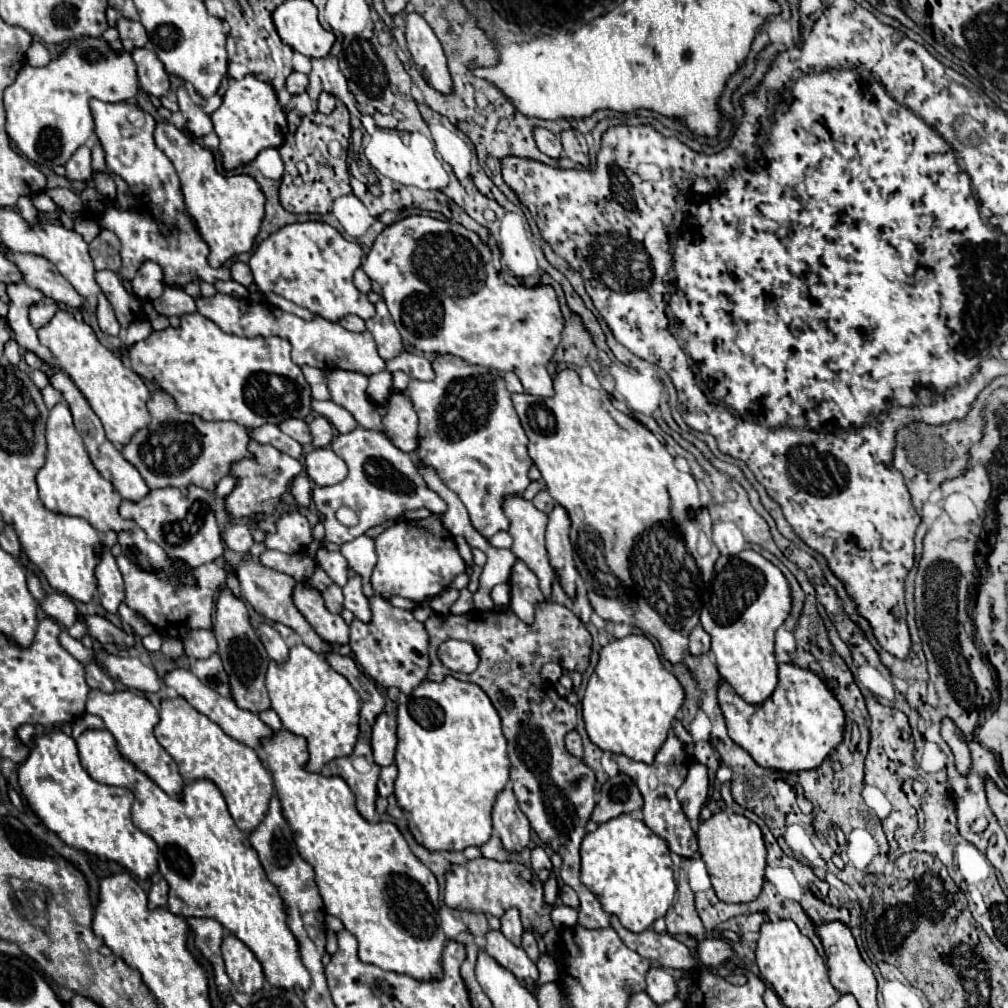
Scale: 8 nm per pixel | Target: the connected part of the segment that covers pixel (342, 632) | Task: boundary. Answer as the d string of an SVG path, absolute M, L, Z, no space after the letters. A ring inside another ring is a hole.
M298 583L294 589L294 605L306 617L306 621L314 627L322 641L332 643L336 647L348 643L348 625L340 615L332 615L322 595L310 583Z

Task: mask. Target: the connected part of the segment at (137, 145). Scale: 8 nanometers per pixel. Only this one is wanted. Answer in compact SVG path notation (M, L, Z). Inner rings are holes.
M92 99L90 109L96 123L96 135L106 153L108 171L120 175L136 197L136 205L130 211L120 211L114 203L108 203L102 213L92 215L100 229L110 229L122 243L120 277L132 281L142 263L154 261L162 267L162 281L168 287L182 289L186 283L228 281L228 267L214 269L206 261L208 245L194 219L186 213L174 165L154 143L154 117L132 103L104 103Z

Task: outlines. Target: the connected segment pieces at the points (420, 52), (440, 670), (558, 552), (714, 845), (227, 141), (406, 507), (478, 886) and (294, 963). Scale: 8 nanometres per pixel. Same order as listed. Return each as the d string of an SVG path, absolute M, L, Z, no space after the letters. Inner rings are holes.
M420 13L406 15L406 45L422 77L440 93L452 91L452 79L438 37Z
M538 603L536 605L536 621L532 625L526 625L522 619L518 619L512 611L472 611L472 613L464 613L464 615L432 615L426 623L426 631L430 635L430 671L428 671L428 681L442 681L446 675L452 675L460 681L470 681L476 683L492 701L492 705L496 707L500 719L502 719L502 733L508 741L508 759L510 759L510 781L512 781L512 789L514 795L518 799L518 805L522 809L522 813L528 817L532 829L538 833L538 837L548 843L556 841L556 843L548 843L556 853L562 855L562 881L566 885L570 885L578 897L580 897L580 913L578 913L578 923L586 929L604 929L610 925L610 915L600 907L598 899L594 897L594 893L582 885L580 881L580 843L586 835L586 823L592 815L592 809L596 805L594 799L594 771L582 761L572 757L570 753L566 753L564 747L564 737L568 731L572 731L576 727L576 707L570 705L564 697L560 697L556 693L556 689L552 687L552 683L544 681L540 677L540 667L548 661L556 661L562 665L562 669L566 671L584 671L588 667L588 659L590 659L590 645L592 645L592 637L586 631L586 625L564 605L558 603ZM448 639L460 639L460 641L468 641L474 645L474 649L478 651L480 663L478 669L470 675L466 673L454 673L448 667L442 665L442 661L438 659L436 651L440 647L440 643L448 641Z
M556 505L548 517L550 521L546 529L546 549L548 549L550 565L556 573L558 583L566 591L566 595L574 599L576 589L578 589L578 571L574 569L572 545L568 539L570 519L566 515L566 509L560 505Z
M718 811L700 823L696 839L700 845L700 857L706 863L718 899L724 903L748 903L760 895L764 883L766 847L762 831L756 823L732 811Z
M246 75L240 81L230 79L228 91L222 97L222 105L210 115L210 119L220 139L222 165L226 171L236 169L240 163L252 163L256 155L266 147L278 149L288 133L286 115L276 99L274 89L268 83L256 79L254 75Z
M356 427L354 431L350 431L346 435L338 435L332 441L330 449L346 463L348 475L346 475L344 481L340 481L334 487L314 489L314 495L312 495L316 509L324 517L328 541L342 545L342 543L352 541L354 537L366 533L372 527L378 527L378 525L382 525L390 519L398 519L406 511L414 511L414 509L420 509L420 507L426 507L432 513L438 513L438 515L446 511L446 503L434 491L430 491L426 487L422 475L418 473L418 469L412 461L412 455L394 447L390 443L390 439L384 437L384 433L370 431L370 429L364 429L364 427ZM342 505L356 511L356 515L360 519L356 527L344 527L336 519L336 511Z
M478 857L464 863L452 863L446 871L444 903L452 909L464 909L464 911L484 913L484 915L494 915L494 917L502 917L504 911L508 911L510 907L516 907L520 909L526 931L532 933L532 929L536 927L538 933L544 935L546 931L554 927L550 919L550 911L554 907L544 903L542 881L534 879L534 873L518 861L500 863L494 859Z
M106 729L84 731L76 739L76 745L80 751L82 767L88 771L88 775L92 779L96 779L98 783L104 783L104 785L126 787L134 793L134 801L138 803L138 809L134 809L132 821L140 831L150 835L160 849L160 855L162 855L162 857L158 857L160 873L170 885L168 909L174 915L182 915L182 919L210 917L210 919L216 919L218 923L222 923L232 935L236 935L256 955L256 959L262 965L262 973L270 985L282 987L282 989L296 987L294 991L308 989L310 975L300 961L298 941L294 939L292 931L286 925L286 911L284 911L284 903L278 895L278 889L268 881L268 877L260 865L258 853L254 851L254 847L250 845L246 835L232 823L232 817L226 809L226 801L224 801L220 789L208 779L198 779L192 783L184 783L182 795L178 799L166 795L152 779L148 779L142 771L138 771L130 761L126 761L118 753L116 741L114 741L112 733Z

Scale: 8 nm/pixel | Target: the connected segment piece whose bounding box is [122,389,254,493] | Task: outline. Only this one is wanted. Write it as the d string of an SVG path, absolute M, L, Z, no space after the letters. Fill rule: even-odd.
M160 389L154 391L152 399L148 401L148 411L152 415L150 425L132 437L132 441L122 449L122 455L138 469L150 489L178 487L180 491L186 491L186 487L192 483L212 493L218 481L230 475L230 467L234 463L254 459L254 455L248 451L248 429L240 427L238 423L206 423L196 415L186 415L178 411L174 399Z

